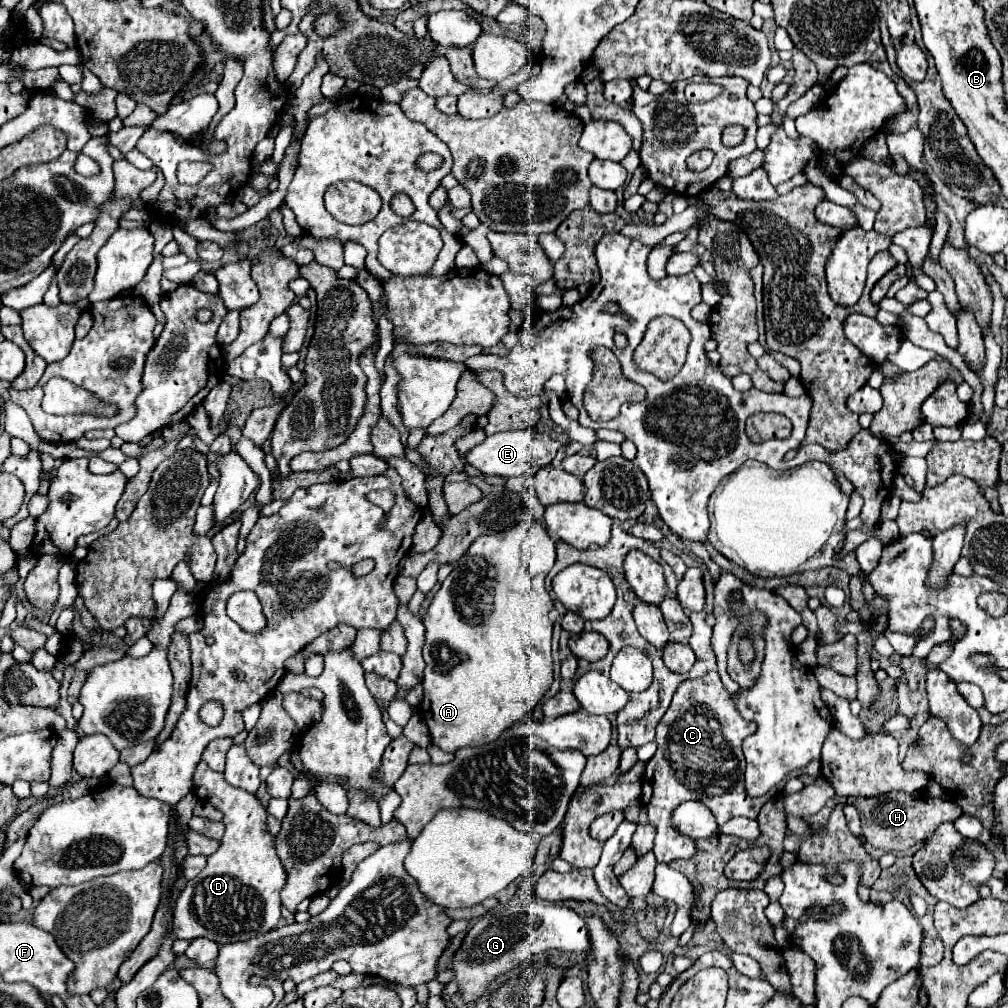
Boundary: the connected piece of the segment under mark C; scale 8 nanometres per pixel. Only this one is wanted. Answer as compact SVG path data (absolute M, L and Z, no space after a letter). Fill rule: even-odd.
M708 672L708 682L704 678L688 678L678 686L668 712L656 726L658 752L646 764L642 786L648 820L658 830L654 840L654 854L658 862L668 864L670 860L690 858L694 854L694 840L680 836L670 824L672 810L684 800L702 800L714 812L718 824L728 822L732 816L758 816L762 804L758 798L746 796L742 776L742 740L750 736L754 728L754 722L746 722L734 710L730 694L722 686L718 672ZM646 776L652 780L652 788L648 788Z

